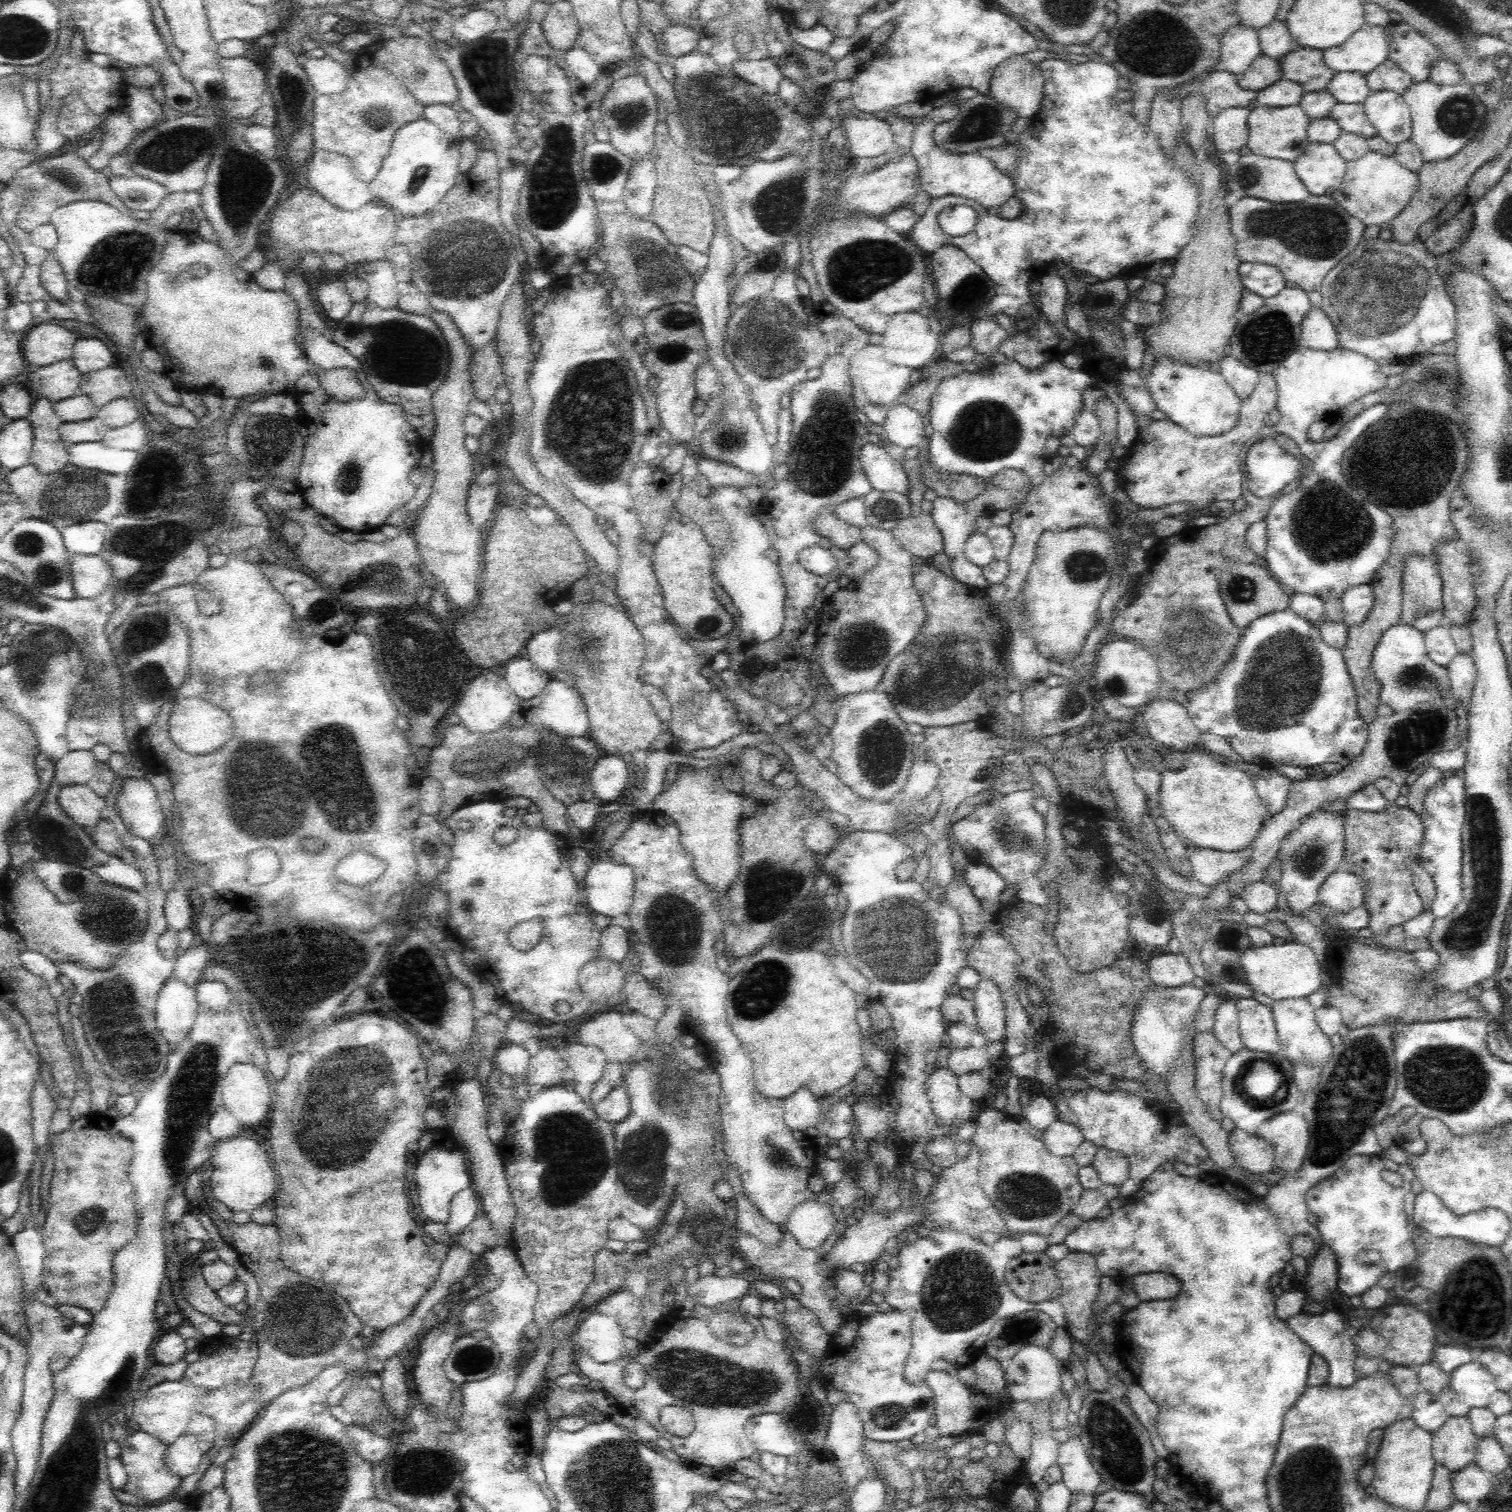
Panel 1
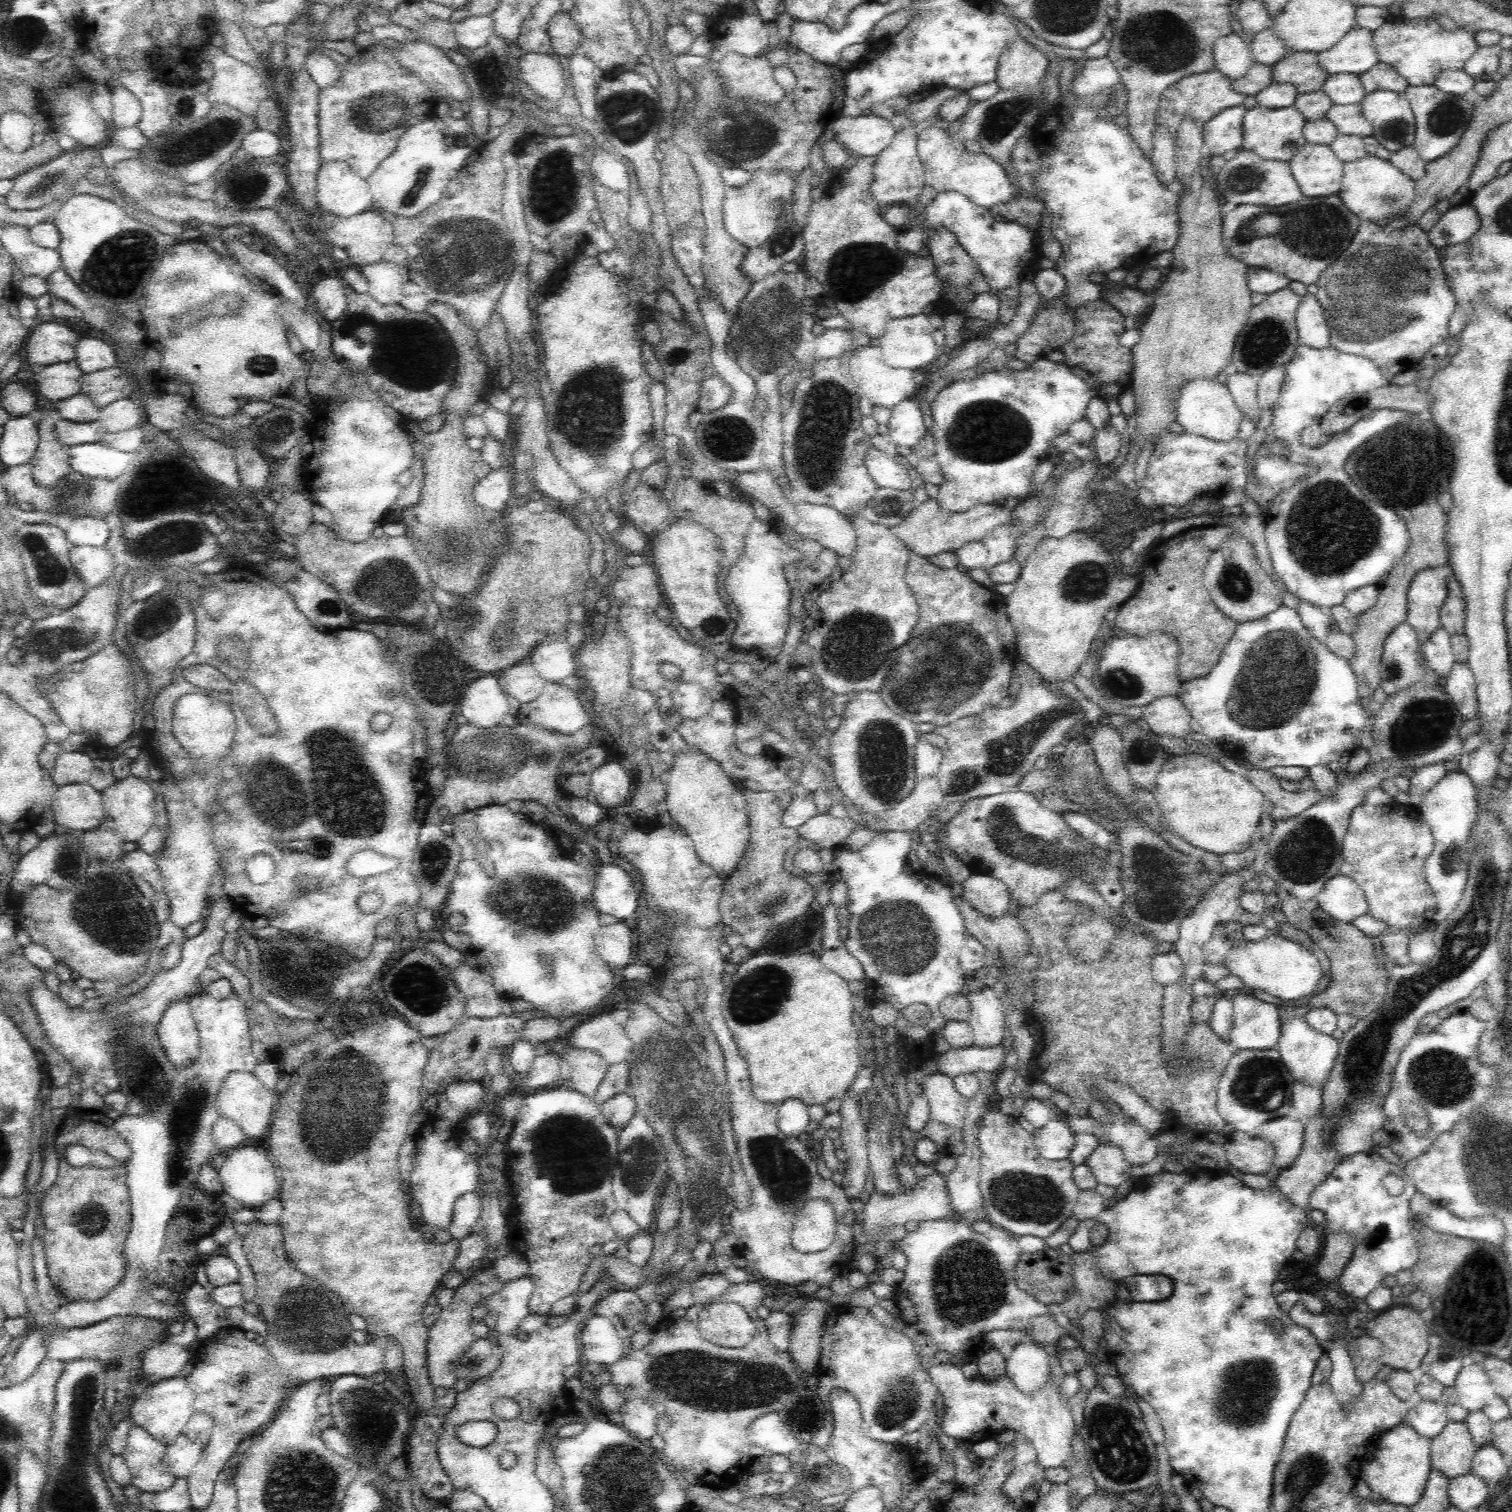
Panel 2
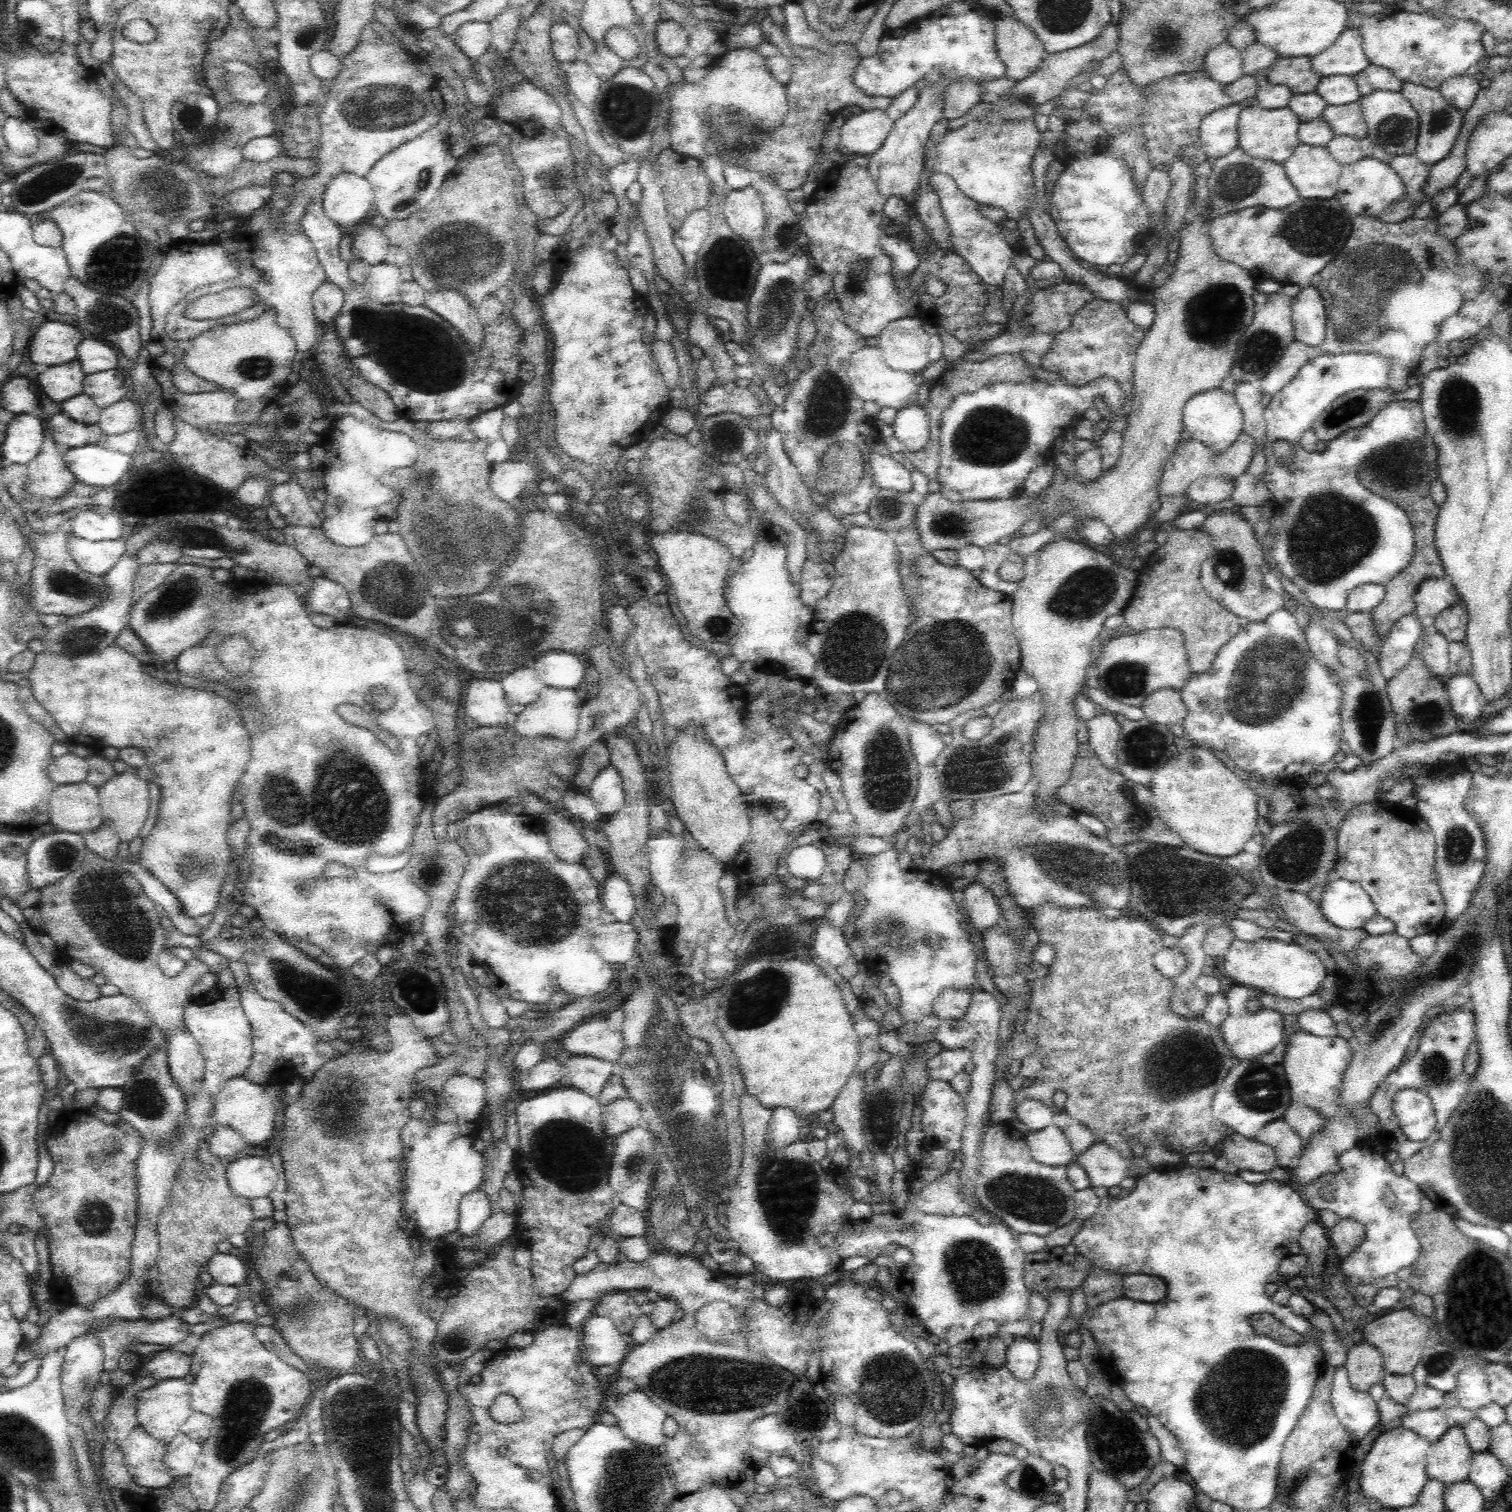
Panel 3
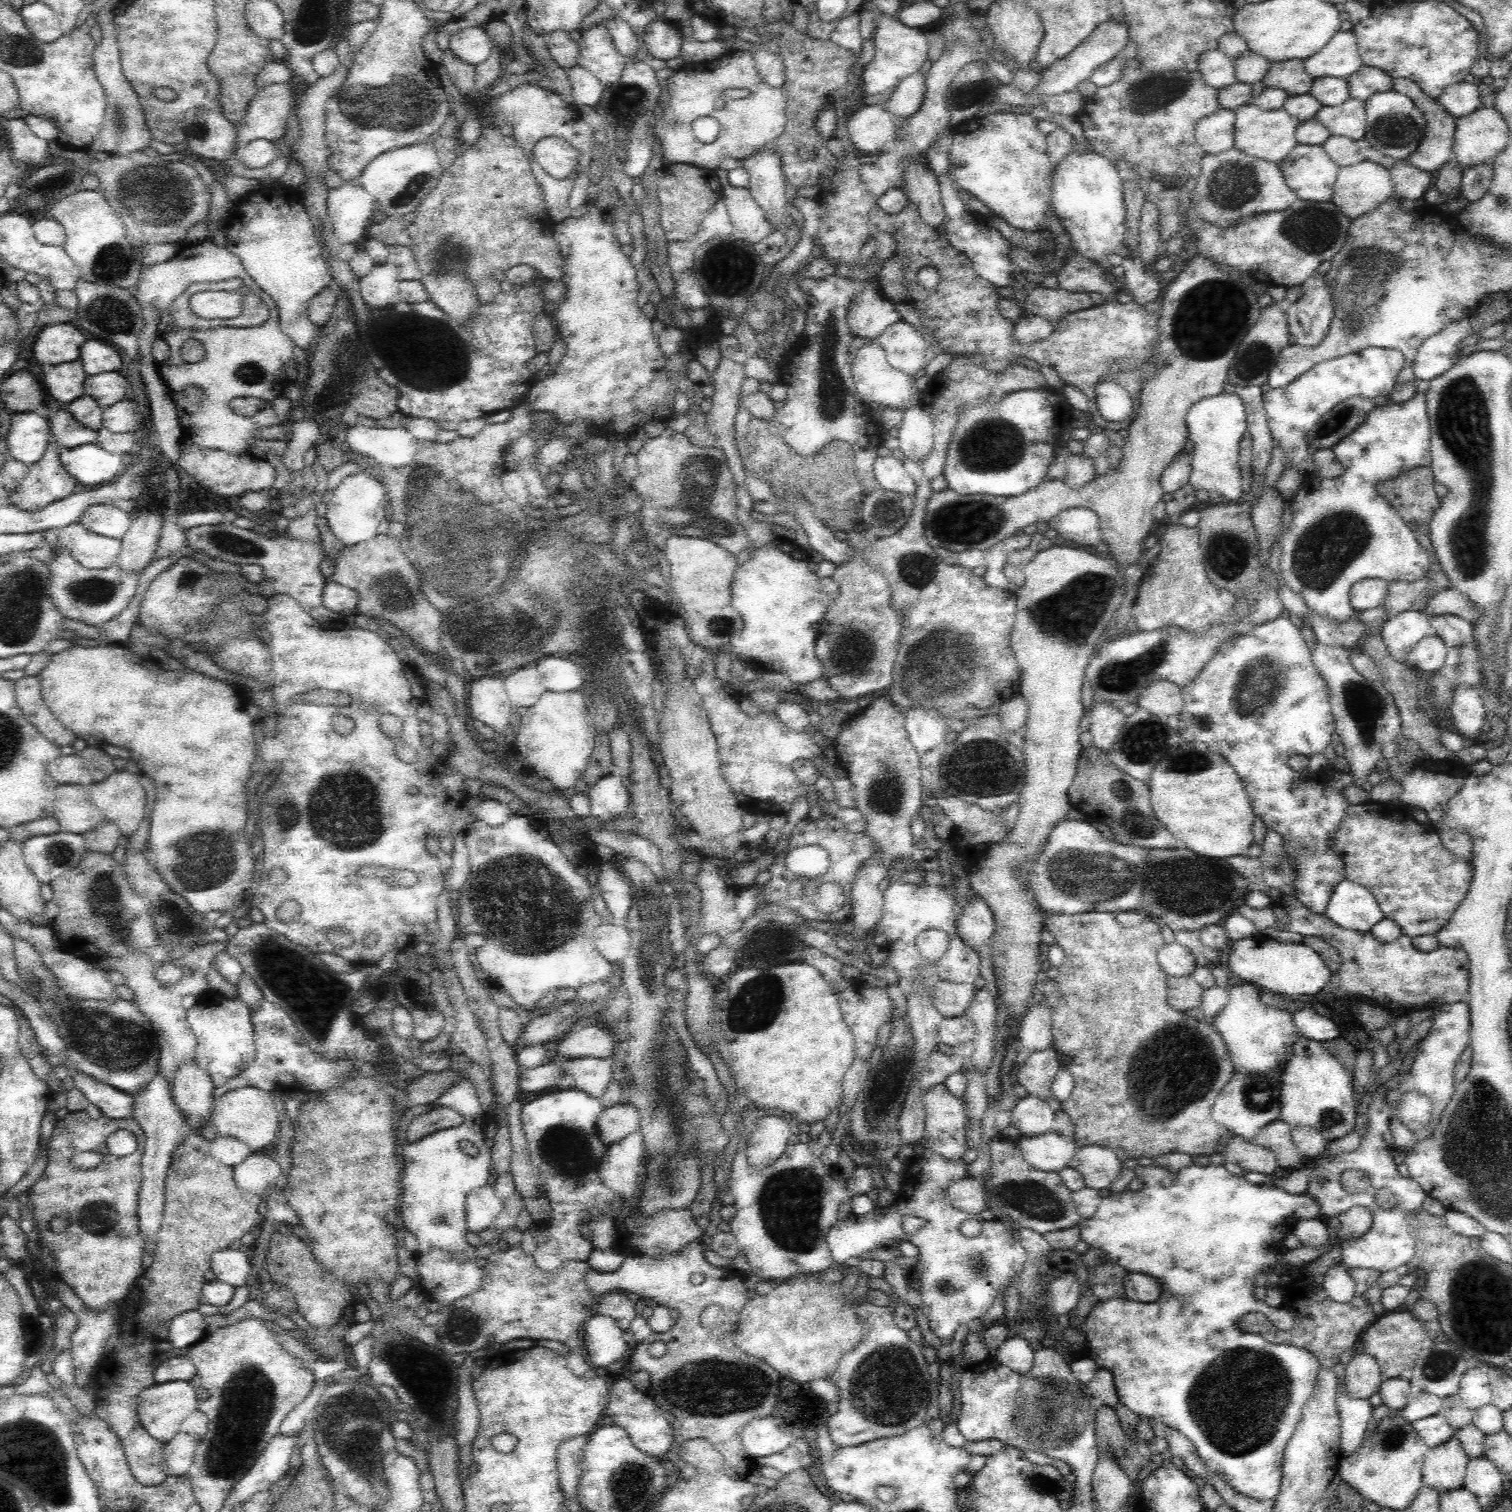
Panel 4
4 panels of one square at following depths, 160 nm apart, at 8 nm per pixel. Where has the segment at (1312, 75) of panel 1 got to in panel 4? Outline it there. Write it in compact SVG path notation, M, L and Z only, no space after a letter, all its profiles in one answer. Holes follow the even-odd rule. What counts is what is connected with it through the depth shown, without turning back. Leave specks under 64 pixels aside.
M1303 60L1270 61L1268 73L1262 78L1267 88L1284 90L1289 96L1309 94L1314 78L1304 70Z

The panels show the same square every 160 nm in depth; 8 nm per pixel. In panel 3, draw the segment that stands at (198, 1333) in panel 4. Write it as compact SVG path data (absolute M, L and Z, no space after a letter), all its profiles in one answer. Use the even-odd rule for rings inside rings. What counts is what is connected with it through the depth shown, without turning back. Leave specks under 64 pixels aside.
M170 1313L162 1319L148 1320L140 1318L138 1320L114 1320L106 1328L96 1330L98 1339L102 1341L102 1350L104 1355L103 1366L110 1373L117 1367L119 1358L127 1352L135 1352L143 1344L174 1344L191 1336L190 1325L184 1322L184 1319L178 1313Z

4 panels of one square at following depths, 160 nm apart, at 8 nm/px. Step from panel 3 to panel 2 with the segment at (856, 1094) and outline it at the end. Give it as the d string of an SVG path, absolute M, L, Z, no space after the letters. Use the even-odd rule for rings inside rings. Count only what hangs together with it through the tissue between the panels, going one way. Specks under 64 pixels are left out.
M842 1095L839 1114L842 1124L837 1144L844 1150L847 1160L843 1173L837 1179L846 1196L856 1199L864 1191L864 1180L869 1170L867 1124L860 1117L859 1102L850 1095Z

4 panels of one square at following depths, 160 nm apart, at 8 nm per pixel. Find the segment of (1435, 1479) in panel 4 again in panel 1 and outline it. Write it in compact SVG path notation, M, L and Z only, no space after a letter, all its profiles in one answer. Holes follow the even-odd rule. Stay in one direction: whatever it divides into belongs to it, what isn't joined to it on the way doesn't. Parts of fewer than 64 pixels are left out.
M1468 1415L1450 1416L1444 1424L1432 1433L1433 1447L1432 1453L1436 1463L1441 1463L1450 1471L1461 1470L1473 1463L1475 1459L1476 1445L1478 1444L1478 1435L1473 1431L1473 1426Z

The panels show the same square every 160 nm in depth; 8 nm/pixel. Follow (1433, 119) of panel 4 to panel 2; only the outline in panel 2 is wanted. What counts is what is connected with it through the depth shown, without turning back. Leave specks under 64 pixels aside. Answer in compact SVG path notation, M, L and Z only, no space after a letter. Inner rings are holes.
M1433 85L1409 86L1405 96L1415 116L1415 138L1411 146L1427 164L1449 154L1457 146L1473 117L1473 103L1454 94L1444 93Z

